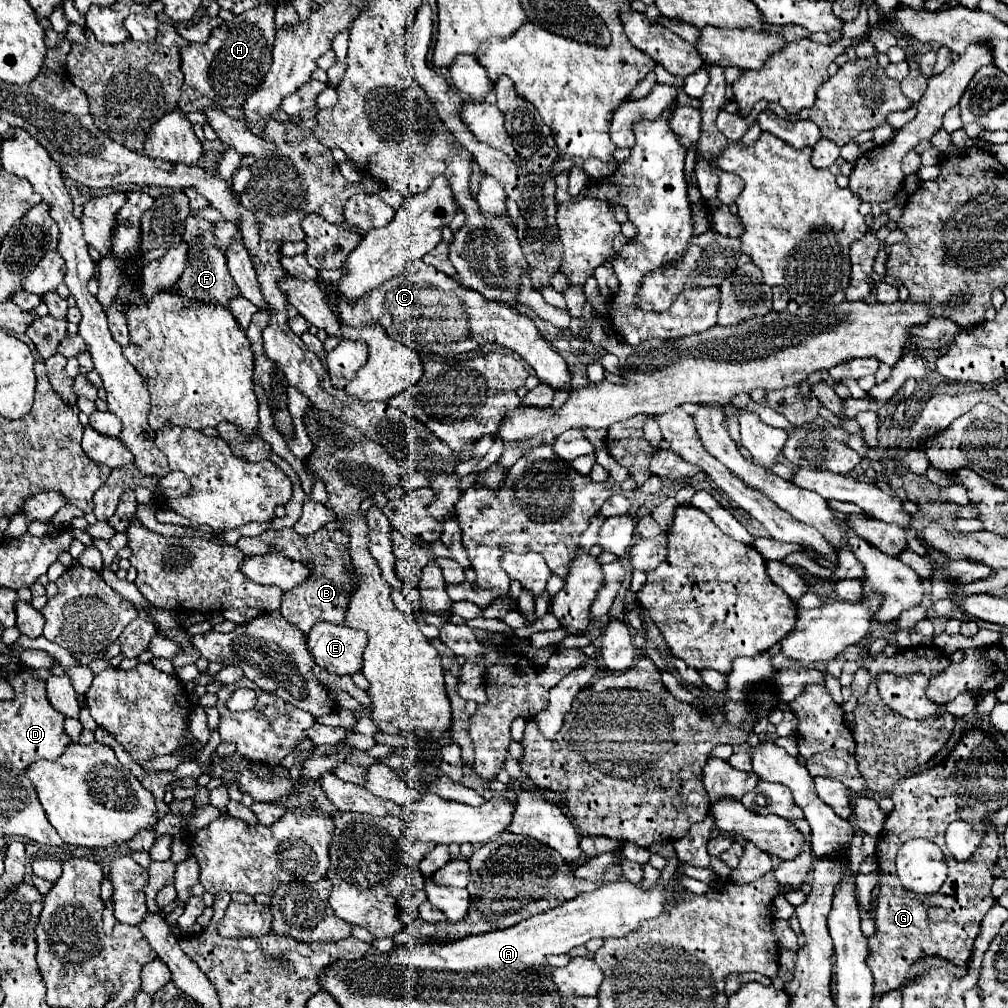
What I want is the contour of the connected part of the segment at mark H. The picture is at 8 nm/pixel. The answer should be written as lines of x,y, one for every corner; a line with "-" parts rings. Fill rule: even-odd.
269,5
253,7
241,15
235,15
231,21
223,21
219,27
213,29
207,43
189,43
181,47
181,71
185,75
185,83
195,87
197,91
207,91
207,97
221,107
239,107
247,101
247,97
257,91
257,87
263,83
265,73
269,71
269,65
273,61
273,39
275,39
275,21
273,21
275,9

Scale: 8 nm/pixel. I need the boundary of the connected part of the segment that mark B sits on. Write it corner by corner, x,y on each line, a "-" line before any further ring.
283,529
283,531
265,531
259,537
241,537
237,541
237,547
245,553
246,557
253,555
263,555
267,553
283,553
289,559
297,559
309,565
311,575
305,583
289,589
283,593
281,601
281,615
301,629
305,635
311,631
311,627
317,621
329,621
335,625
341,625
345,621
345,609
349,595
355,587
353,581
353,567
351,567
351,557
347,553
349,545
349,535
341,529
319,529
313,535
297,535
293,529

